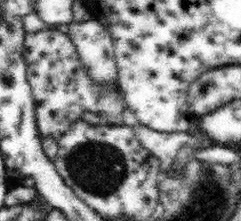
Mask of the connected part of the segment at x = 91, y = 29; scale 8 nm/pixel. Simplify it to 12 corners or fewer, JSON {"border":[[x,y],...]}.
{"border":[[95,18],[68,23],[88,77],[117,82],[110,32]]}

